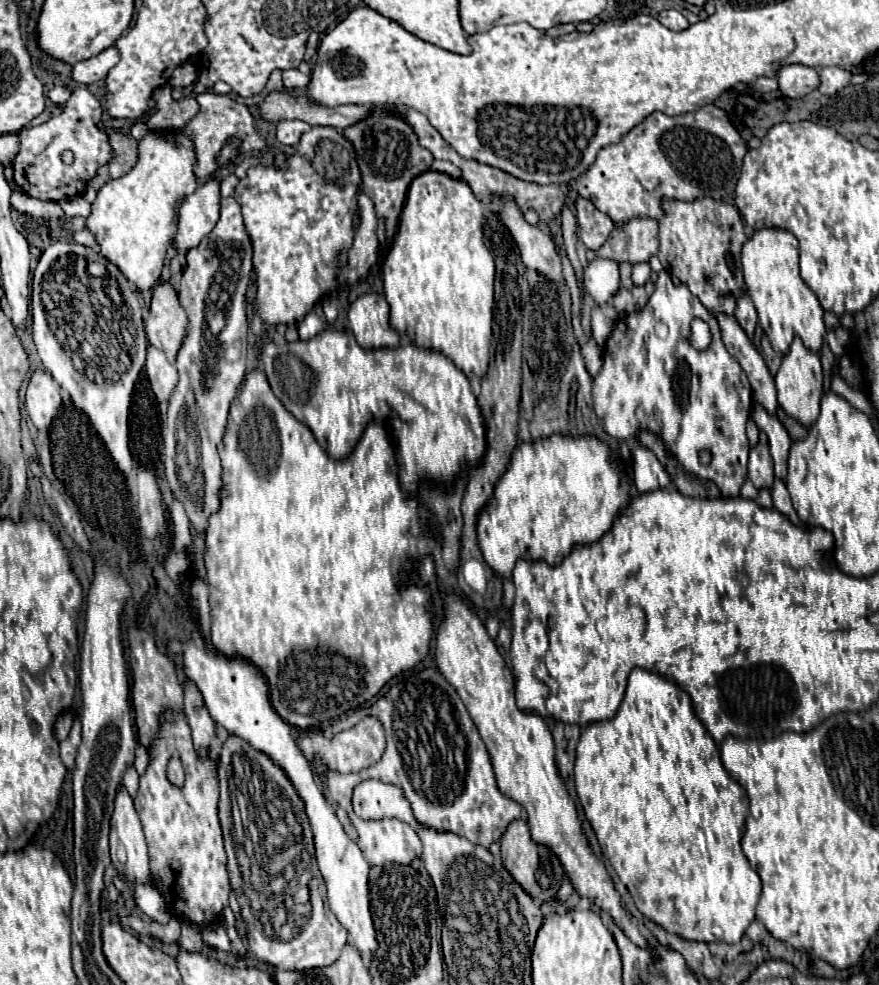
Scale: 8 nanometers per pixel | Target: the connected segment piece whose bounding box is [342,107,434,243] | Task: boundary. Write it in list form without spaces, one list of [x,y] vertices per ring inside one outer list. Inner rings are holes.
[[[376,107],[372,113],[360,119],[360,123],[346,127],[342,135],[354,145],[356,161],[362,177],[360,189],[372,199],[378,219],[384,219],[386,239],[390,243],[396,233],[398,217],[402,213],[404,199],[412,179],[428,171],[434,157],[428,149],[420,147],[416,133],[412,131],[412,127],[408,127],[408,121],[402,115],[394,113],[392,109],[384,109],[384,107]]]

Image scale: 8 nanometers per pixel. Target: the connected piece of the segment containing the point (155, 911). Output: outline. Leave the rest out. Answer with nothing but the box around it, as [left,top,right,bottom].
[132,885,172,925]

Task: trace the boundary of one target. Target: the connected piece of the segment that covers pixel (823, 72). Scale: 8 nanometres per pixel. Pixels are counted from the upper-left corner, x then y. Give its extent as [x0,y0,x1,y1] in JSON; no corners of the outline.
[818,67,852,97]

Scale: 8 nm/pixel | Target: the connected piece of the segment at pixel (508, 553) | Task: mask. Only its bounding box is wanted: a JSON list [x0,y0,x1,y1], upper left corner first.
[476,435,628,579]

